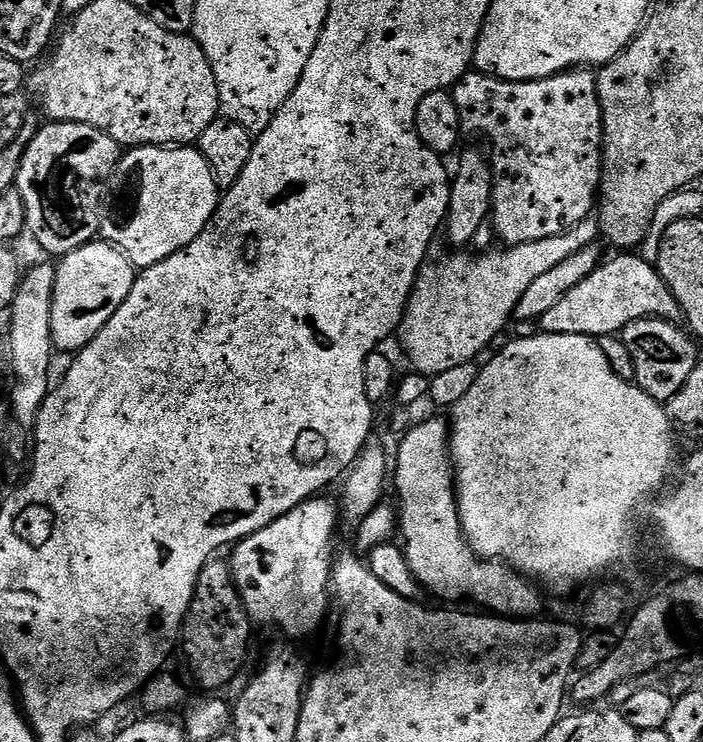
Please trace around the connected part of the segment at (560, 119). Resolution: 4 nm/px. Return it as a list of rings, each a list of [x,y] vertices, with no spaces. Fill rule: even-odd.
[[[573,68],[541,80],[498,80],[486,78],[485,73],[470,70],[451,89],[452,101],[458,106],[461,129],[465,133],[473,132],[476,136],[485,136],[489,146],[492,147],[490,163],[493,174],[493,194],[490,224],[496,227],[496,232],[500,235],[502,242],[501,245],[529,244],[530,242],[538,242],[542,238],[562,236],[576,223],[593,215],[598,204],[598,193],[602,179],[602,149],[604,147],[604,123],[602,122],[600,99],[596,97],[596,77],[595,71]]]

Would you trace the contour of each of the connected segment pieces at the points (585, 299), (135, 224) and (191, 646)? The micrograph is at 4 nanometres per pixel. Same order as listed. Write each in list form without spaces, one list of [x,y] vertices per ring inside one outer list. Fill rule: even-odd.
[[[616,254],[613,260],[605,259],[600,267],[590,274],[590,278],[582,278],[574,290],[566,290],[562,294],[556,305],[551,310],[546,310],[538,321],[539,331],[543,335],[550,334],[578,334],[579,336],[591,336],[601,338],[600,336],[612,336],[623,333],[624,327],[630,322],[638,322],[645,318],[654,320],[671,320],[673,322],[683,321],[684,315],[678,306],[678,298],[670,294],[670,286],[660,277],[660,271],[657,270],[655,263],[651,259],[643,260],[640,254]]]
[[[192,146],[129,147],[106,188],[112,205],[103,213],[100,236],[124,252],[137,270],[154,266],[190,246],[212,222],[222,195],[206,158]]]
[[[220,559],[209,560],[207,566],[202,570],[202,574],[198,574],[196,589],[192,595],[182,629],[182,652],[184,648],[185,654],[188,655],[188,664],[192,667],[197,682],[202,687],[209,688],[212,691],[209,693],[212,694],[219,693],[216,692],[219,688],[224,688],[239,678],[240,671],[244,668],[244,659],[248,656],[248,639],[252,636],[252,628],[254,629],[254,621],[244,609],[240,592],[236,589],[229,561]]]

